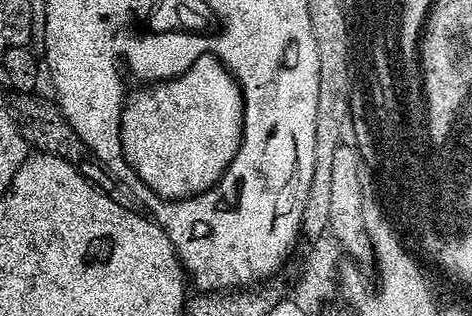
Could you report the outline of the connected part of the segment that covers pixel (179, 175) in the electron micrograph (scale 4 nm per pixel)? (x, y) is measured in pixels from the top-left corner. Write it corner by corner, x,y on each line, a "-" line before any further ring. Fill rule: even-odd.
213,54
195,58
189,68
171,80
141,86
138,92
130,91
121,108
121,145
132,175
151,186
151,190
155,190
165,202
198,196
219,182
235,158
237,147
241,145
244,113
245,98
241,85

